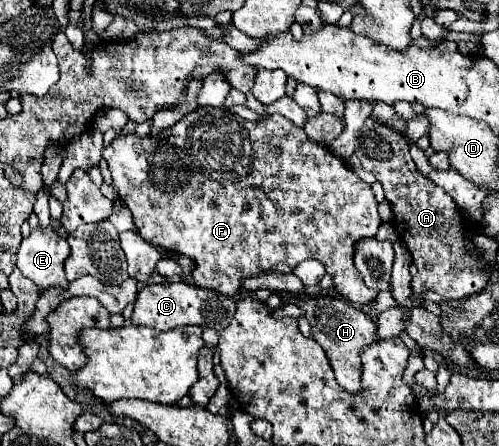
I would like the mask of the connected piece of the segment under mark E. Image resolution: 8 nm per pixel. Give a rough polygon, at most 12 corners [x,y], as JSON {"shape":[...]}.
{"shape":[[35,227],[19,245],[17,267],[39,291],[67,287],[67,239]]}

